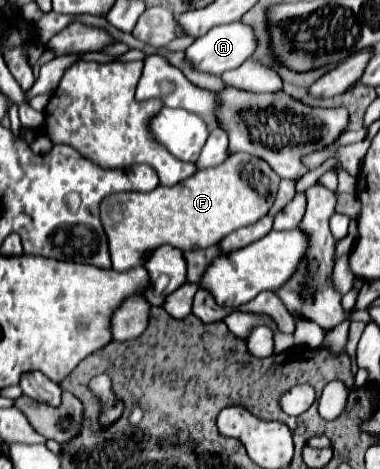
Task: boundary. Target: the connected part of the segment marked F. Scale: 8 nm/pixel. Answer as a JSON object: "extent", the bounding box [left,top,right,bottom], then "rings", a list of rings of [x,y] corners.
{"extent":[100,153,280,271],"rings":[[[234,153],[224,163],[200,169],[192,177],[172,185],[156,187],[150,193],[116,193],[100,203],[100,221],[104,225],[112,269],[128,271],[144,265],[154,249],[172,245],[182,251],[216,245],[228,233],[256,223],[268,213],[278,191],[280,177],[260,157]]]}

